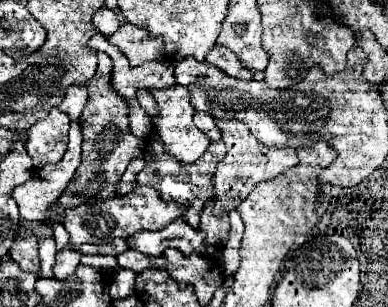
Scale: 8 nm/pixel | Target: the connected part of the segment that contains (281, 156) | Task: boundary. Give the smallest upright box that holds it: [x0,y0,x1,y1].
[215,121,299,217]

